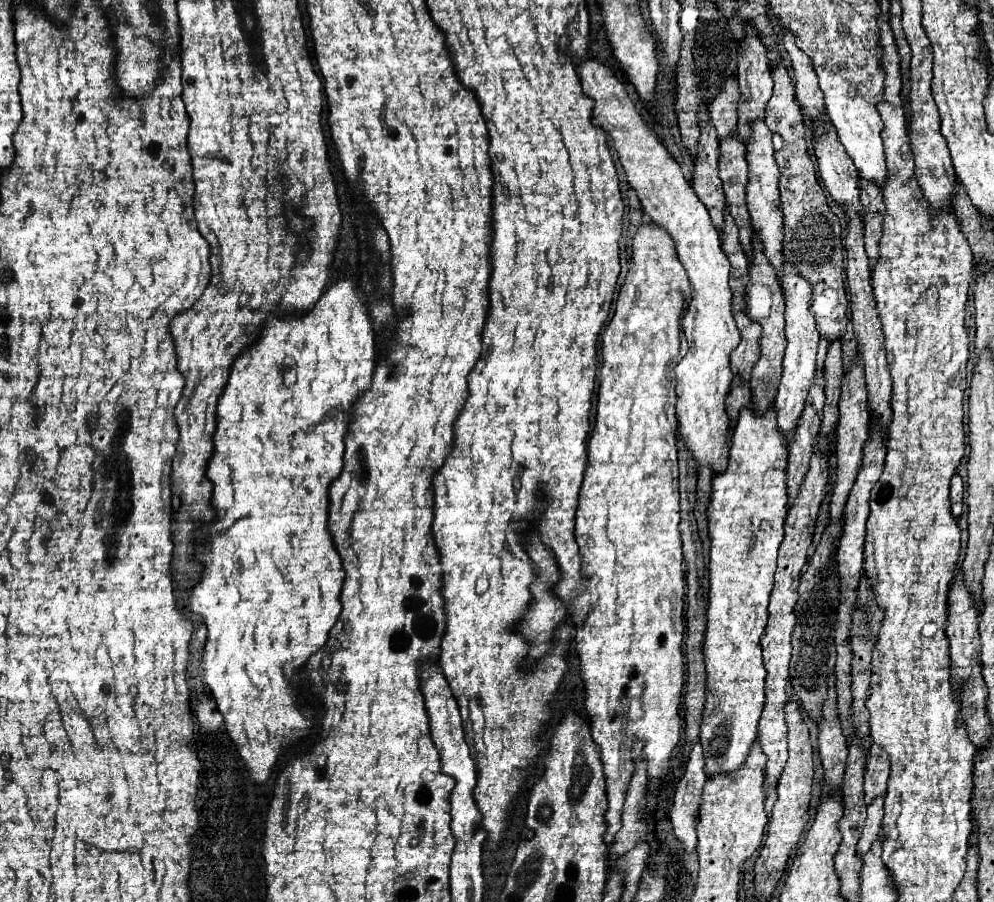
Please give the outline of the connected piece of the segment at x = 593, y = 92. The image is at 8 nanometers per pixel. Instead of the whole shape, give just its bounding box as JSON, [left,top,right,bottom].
[577,59,739,473]

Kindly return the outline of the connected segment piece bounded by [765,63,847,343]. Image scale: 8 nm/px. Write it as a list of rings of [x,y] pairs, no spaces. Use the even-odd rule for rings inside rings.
[[[779,63],[773,69],[773,95],[767,103],[765,125],[783,137],[783,149],[775,151],[775,161],[781,169],[781,203],[785,213],[785,237],[783,237],[783,255],[785,261],[791,261],[793,267],[811,283],[811,313],[817,321],[819,333],[827,343],[839,341],[847,325],[847,293],[843,285],[845,269],[845,249],[843,249],[843,227],[839,217],[827,205],[827,197],[817,181],[815,165],[807,153],[805,143],[805,125],[801,109],[795,101],[793,81],[787,69]]]

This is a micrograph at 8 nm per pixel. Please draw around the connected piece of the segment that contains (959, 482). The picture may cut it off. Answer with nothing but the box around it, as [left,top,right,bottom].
[951,475,963,517]

